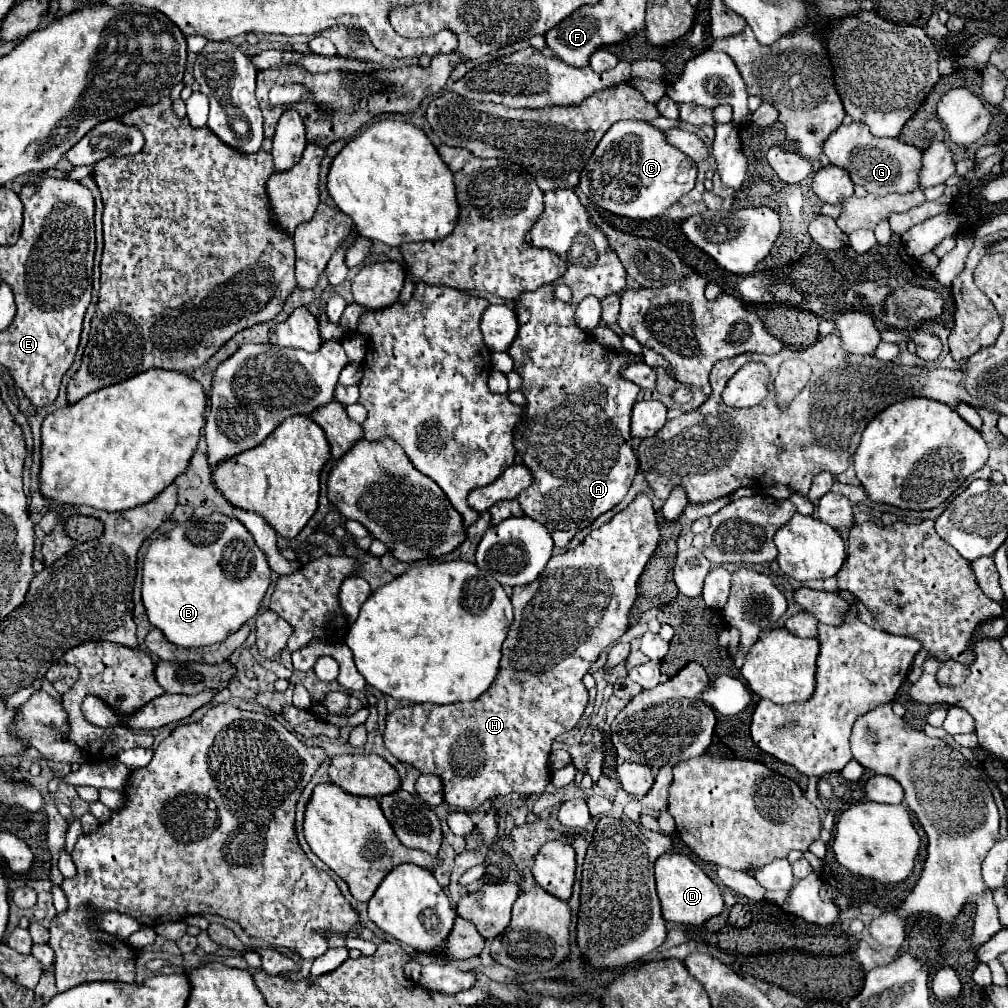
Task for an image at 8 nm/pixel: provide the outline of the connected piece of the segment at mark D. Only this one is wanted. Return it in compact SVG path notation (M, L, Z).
M662 855L654 867L656 875L656 889L662 903L662 915L666 921L672 923L686 923L686 925L700 925L706 919L722 913L724 899L720 889L706 877L706 873L686 855Z

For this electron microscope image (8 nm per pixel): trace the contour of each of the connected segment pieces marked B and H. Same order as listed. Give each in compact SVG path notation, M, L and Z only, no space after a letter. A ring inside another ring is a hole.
M212 513L204 519L192 517L176 525L170 533L158 537L148 547L144 557L142 601L148 621L158 627L168 641L180 647L204 647L224 641L230 633L248 623L260 609L260 603L270 587L270 567L264 553L256 547L250 531L234 517Z
M640 493L636 495L636 499L626 507L622 509L620 513L616 513L612 517L610 523L602 525L598 531L590 531L588 537L576 547L576 549L568 549L564 553L558 553L554 555L550 561L548 561L548 567L542 571L540 579L536 579L534 583L530 585L524 585L524 587L514 587L514 593L512 593L512 605L514 605L514 621L510 625L510 631L508 631L508 639L504 641L504 651L502 651L502 661L500 661L500 675L496 677L496 683L492 683L492 687L480 695L480 699L476 699L476 703L454 703L454 705L404 705L404 707L398 707L394 709L388 717L386 717L386 731L384 731L384 745L386 749L398 757L400 761L404 763L410 763L412 767L416 767L420 773L432 773L432 775L438 775L442 777L442 783L444 783L444 791L446 791L446 803L448 805L454 805L454 807L462 807L464 811L466 809L476 809L478 805L482 805L486 799L490 797L496 797L496 795L508 795L508 793L522 793L522 795L540 795L544 793L544 789L548 787L550 783L550 777L552 777L552 769L550 769L550 747L552 747L552 741L574 729L588 705L588 691L582 683L582 677L584 673L590 671L592 663L598 659L598 655L610 645L610 643L616 643L624 631L628 629L628 613L630 613L630 607L636 599L636 583L638 583L638 577L642 575L646 563L650 561L650 557L654 555L656 547L658 547L658 521L656 521L656 511L652 507L652 501L646 493ZM466 737L474 737L476 743L474 745L460 745L466 741ZM456 747L464 747L464 755L460 759L454 757L454 749Z

